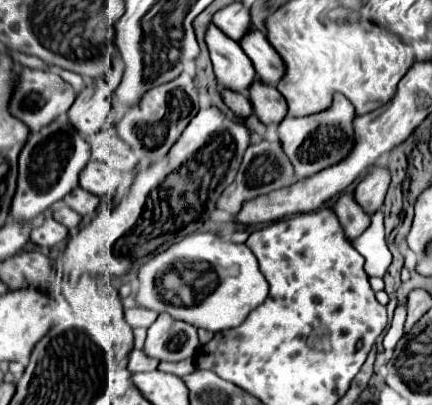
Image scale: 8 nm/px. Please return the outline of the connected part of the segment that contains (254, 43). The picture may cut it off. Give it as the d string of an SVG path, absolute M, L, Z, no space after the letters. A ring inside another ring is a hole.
M251 27L251 31L245 33L245 37L241 37L241 43L237 41L237 45L241 45L245 55L253 61L255 73L263 83L275 85L283 77L285 73L285 67L281 65L283 61L277 55L277 51L269 45L265 33Z

